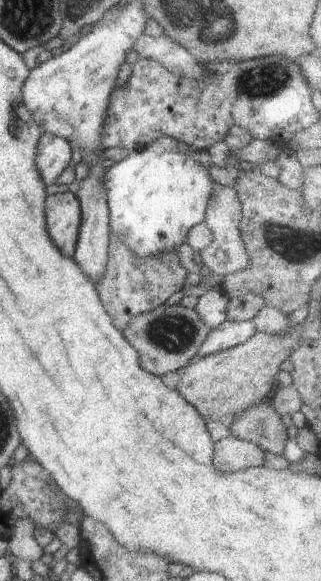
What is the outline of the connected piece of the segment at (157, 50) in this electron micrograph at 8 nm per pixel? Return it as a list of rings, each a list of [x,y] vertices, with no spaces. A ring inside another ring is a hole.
[[[142,34],[136,40],[133,50],[141,58],[154,60],[168,71],[183,76],[196,76],[204,74],[204,68],[196,61],[196,58],[182,44],[176,44],[170,36],[162,34],[158,38]]]

